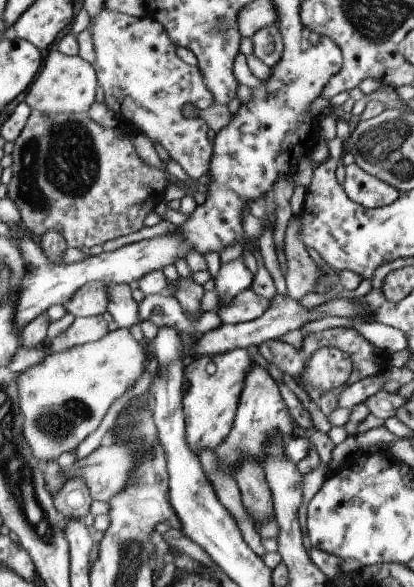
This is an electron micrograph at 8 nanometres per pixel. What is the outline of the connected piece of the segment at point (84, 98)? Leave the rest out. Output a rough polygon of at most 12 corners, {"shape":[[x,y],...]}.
{"shape":[[51,50],[25,101],[46,114],[86,112],[96,66]]}

